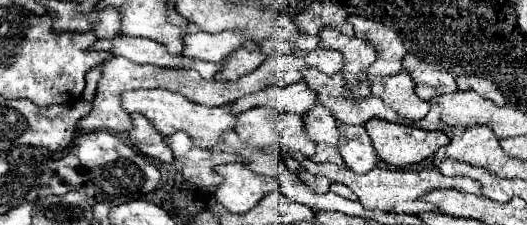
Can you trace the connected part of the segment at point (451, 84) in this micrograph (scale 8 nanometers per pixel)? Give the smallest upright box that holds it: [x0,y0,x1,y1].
[403,54,457,100]

